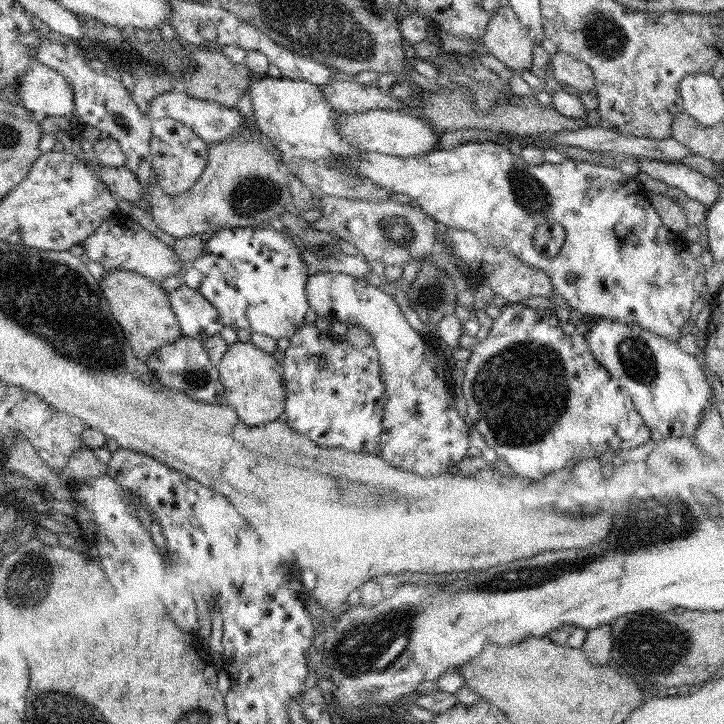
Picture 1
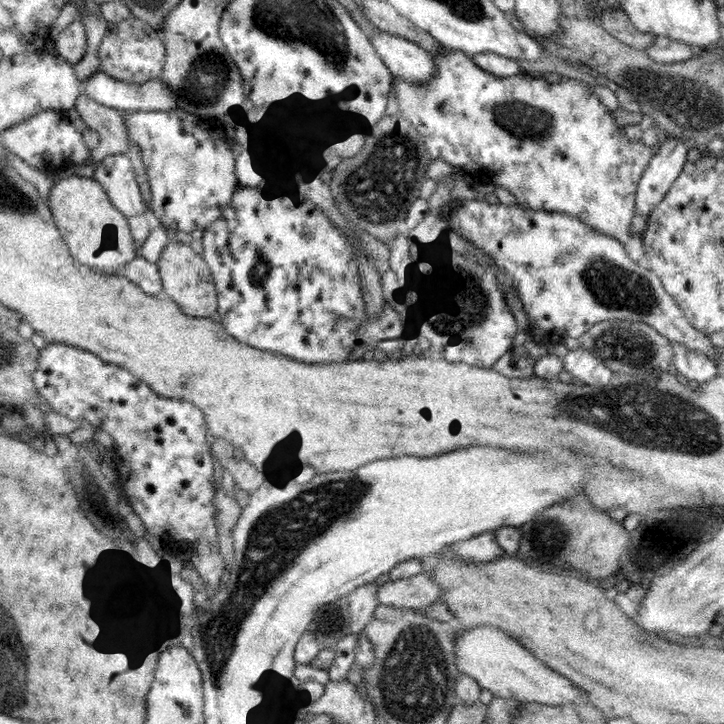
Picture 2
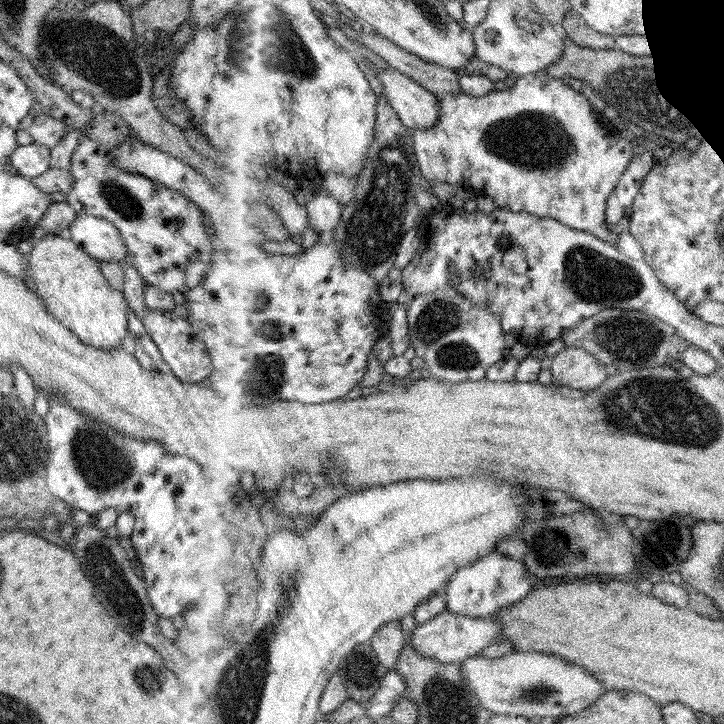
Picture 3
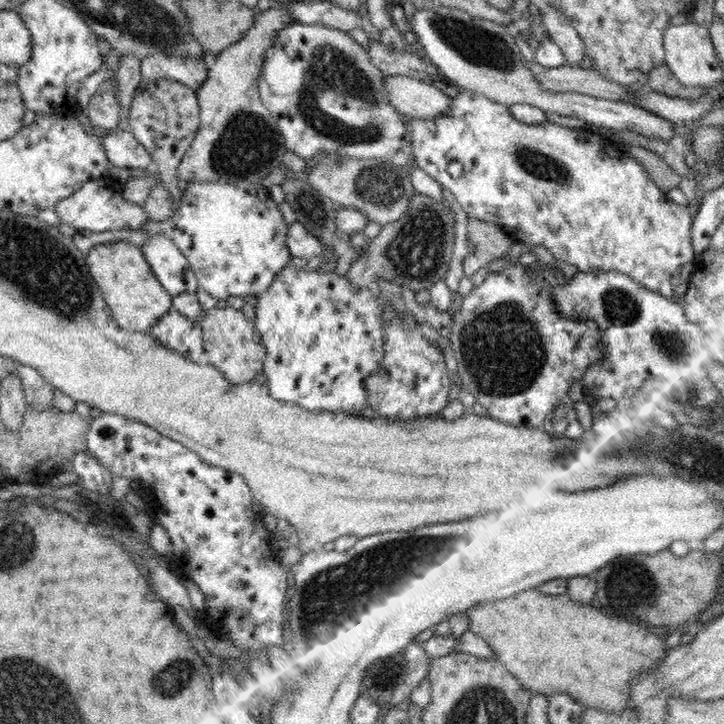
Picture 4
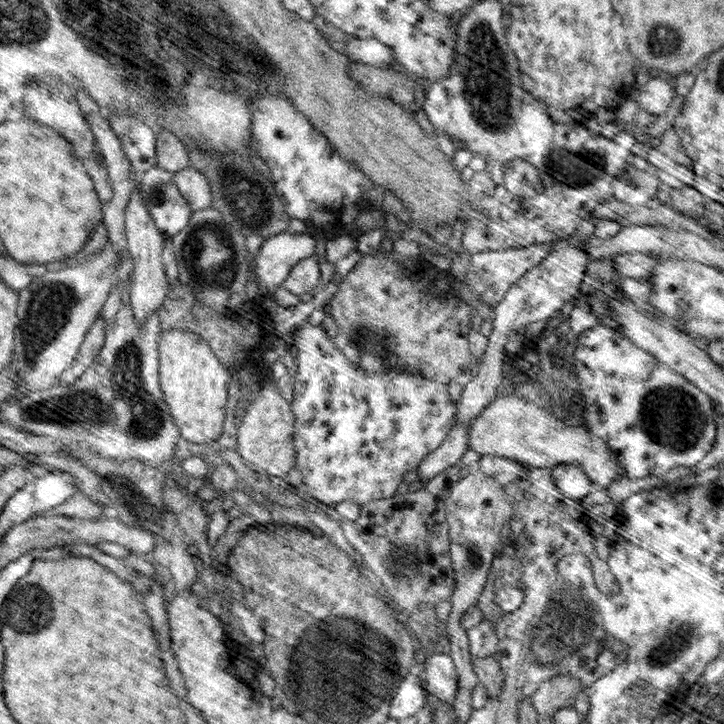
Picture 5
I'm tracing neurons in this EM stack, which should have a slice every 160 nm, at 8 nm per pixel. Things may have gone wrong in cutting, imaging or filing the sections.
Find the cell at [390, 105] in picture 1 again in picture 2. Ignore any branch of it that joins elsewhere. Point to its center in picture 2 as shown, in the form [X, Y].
[381, 13]

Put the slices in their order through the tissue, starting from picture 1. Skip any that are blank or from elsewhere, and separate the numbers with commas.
1, 4, 2, 3, 5

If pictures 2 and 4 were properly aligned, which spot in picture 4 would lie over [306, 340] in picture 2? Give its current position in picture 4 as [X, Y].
[348, 403]

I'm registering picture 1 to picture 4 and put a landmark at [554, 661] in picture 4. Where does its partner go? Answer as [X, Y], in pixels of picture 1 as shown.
[562, 716]

